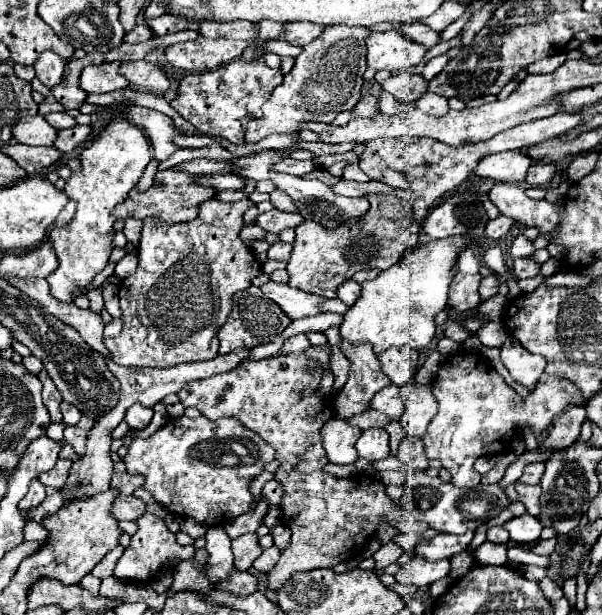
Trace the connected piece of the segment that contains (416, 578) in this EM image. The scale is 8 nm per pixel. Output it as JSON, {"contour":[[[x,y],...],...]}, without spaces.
{"contour":[[[413,554],[411,560],[399,568],[395,578],[399,584],[413,584],[421,588],[421,586],[431,586],[433,582],[445,578],[447,574],[449,574],[449,560],[427,562]]]}

